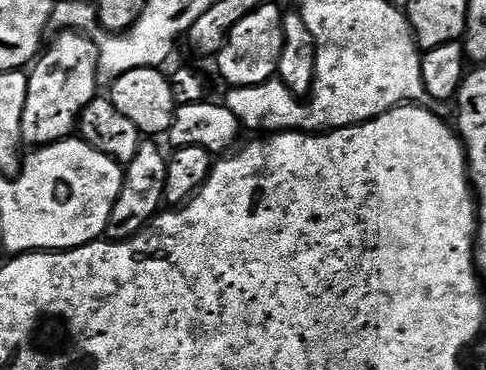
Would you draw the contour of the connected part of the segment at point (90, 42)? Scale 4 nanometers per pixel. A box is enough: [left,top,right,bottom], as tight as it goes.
[20,28,99,147]

